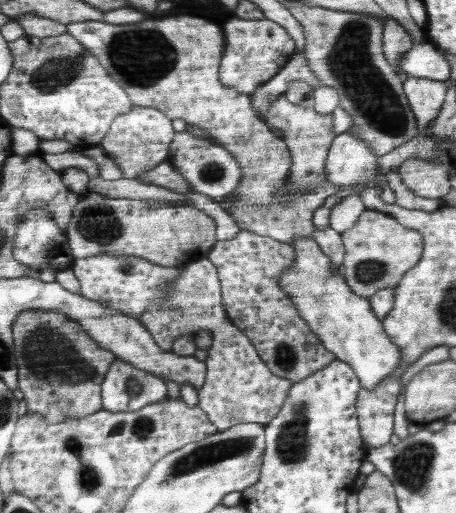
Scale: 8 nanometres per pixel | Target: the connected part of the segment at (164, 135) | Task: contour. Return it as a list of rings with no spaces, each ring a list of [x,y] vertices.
[[[134,104],[127,114],[113,120],[100,144],[107,157],[121,168],[125,178],[139,180],[137,176],[141,172],[157,166],[168,157],[169,147],[176,133],[171,122],[170,118],[156,108]]]

